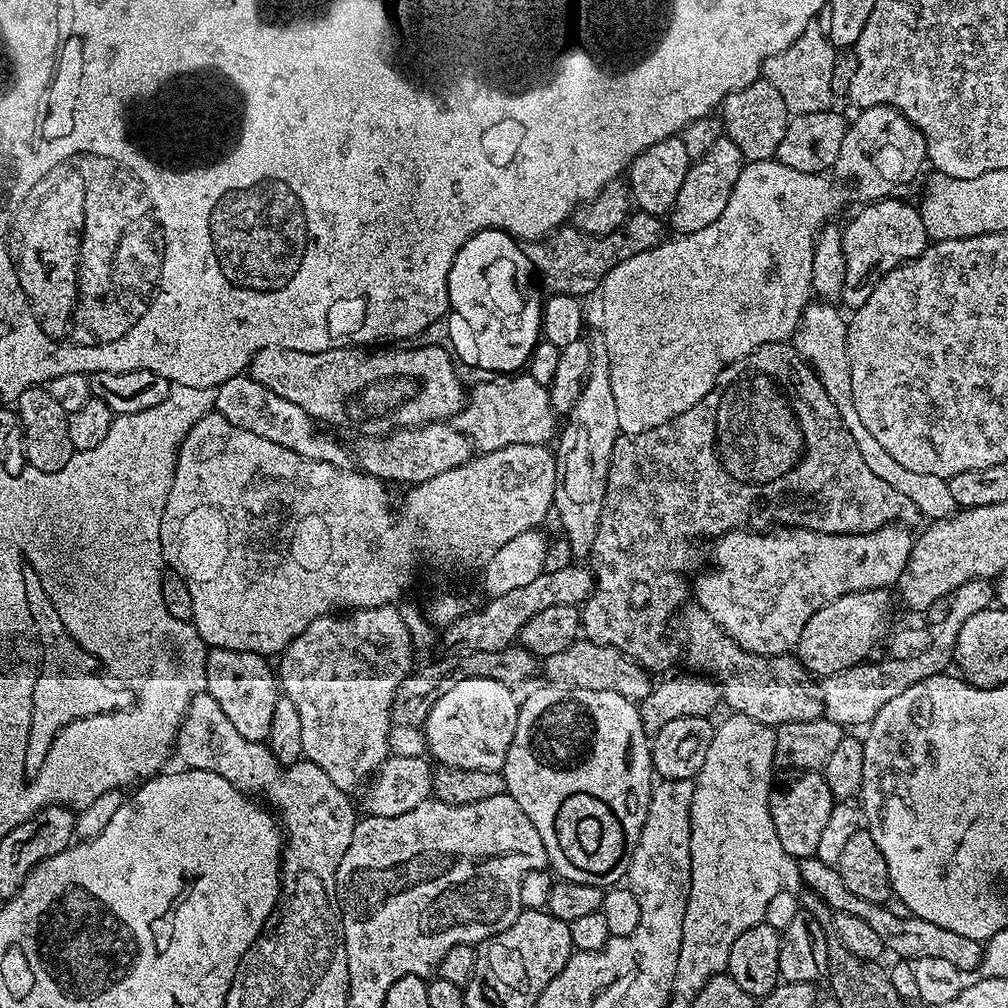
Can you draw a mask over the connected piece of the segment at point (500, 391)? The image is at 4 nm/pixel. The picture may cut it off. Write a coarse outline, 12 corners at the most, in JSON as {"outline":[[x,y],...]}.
{"outline":[[527,374],[484,378],[454,426],[480,452],[548,444],[549,389]]}

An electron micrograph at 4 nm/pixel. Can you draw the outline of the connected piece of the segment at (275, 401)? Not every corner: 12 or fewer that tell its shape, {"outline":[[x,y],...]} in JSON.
{"outline":[[250,374],[216,385],[215,411],[306,458],[350,464],[302,406]]}

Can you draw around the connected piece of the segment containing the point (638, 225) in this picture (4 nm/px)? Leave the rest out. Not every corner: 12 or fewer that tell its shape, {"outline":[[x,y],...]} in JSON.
{"outline":[[636,210],[609,236],[564,226],[523,250],[548,290],[584,298],[617,262],[663,244]]}

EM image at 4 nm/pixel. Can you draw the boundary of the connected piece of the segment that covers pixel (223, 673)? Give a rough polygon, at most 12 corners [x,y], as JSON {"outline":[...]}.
{"outline":[[212,648],[206,691],[250,742],[267,741],[278,676],[256,652]]}

